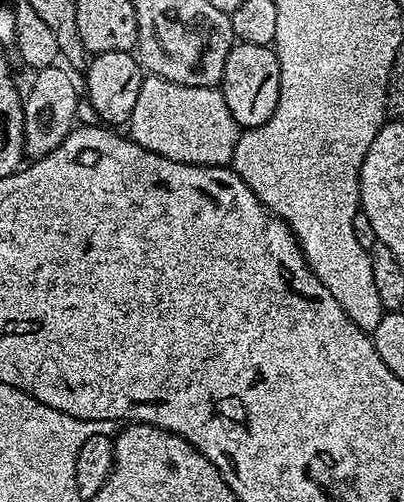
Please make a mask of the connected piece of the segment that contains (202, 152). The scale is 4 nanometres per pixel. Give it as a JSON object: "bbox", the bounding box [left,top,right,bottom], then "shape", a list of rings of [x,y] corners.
{"bbox":[127,74,241,166],"shape":[[[149,74],[141,81],[139,97],[135,100],[127,130],[132,140],[141,147],[176,162],[193,163],[196,166],[226,166],[232,163],[241,127],[231,115],[226,98],[218,87],[179,85]]]}

